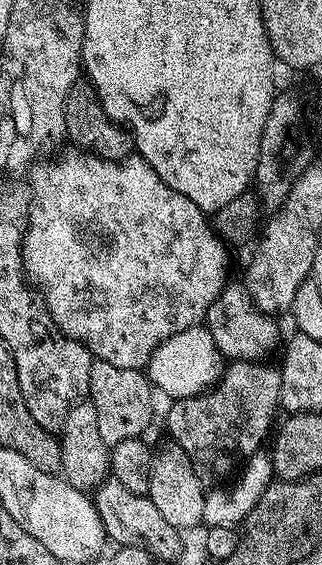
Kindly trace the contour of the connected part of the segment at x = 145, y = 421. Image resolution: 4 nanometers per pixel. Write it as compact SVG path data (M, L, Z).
M95 360L89 370L89 399L97 412L97 430L108 446L125 438L142 437L151 424L151 392L153 385L137 368L113 366L104 360Z

